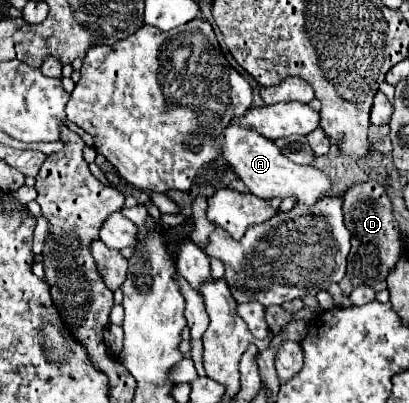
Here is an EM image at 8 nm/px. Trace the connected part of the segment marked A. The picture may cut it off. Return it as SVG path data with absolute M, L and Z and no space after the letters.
M227 124L223 128L223 132L215 136L215 142L221 146L221 154L223 154L225 162L233 168L237 178L243 180L243 184L251 190L251 194L255 194L259 198L295 196L297 202L311 206L321 196L331 194L331 182L321 170L317 170L313 166L299 166L299 164L291 162L287 156L283 156L279 152L279 148L271 140L265 140L265 136L259 136L253 130L241 128L237 124Z

